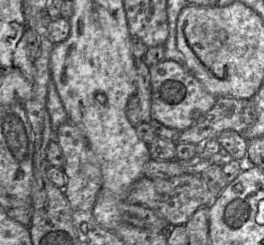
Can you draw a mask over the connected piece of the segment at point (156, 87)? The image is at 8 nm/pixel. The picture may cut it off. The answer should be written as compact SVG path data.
M164 59L150 66L149 72L151 79L151 117L168 128L181 132L191 127L216 102L217 97L210 94L182 64Z

